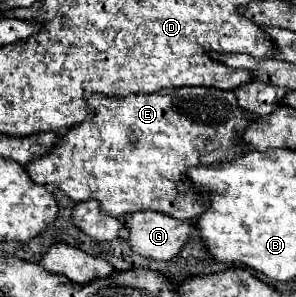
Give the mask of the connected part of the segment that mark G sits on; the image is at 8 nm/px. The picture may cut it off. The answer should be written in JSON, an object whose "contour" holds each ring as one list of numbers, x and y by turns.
{"contour":[[132,212,124,218,128,228,128,246,132,252,152,258,170,260,184,248,188,236,196,230,192,222,172,220,156,212]]}

